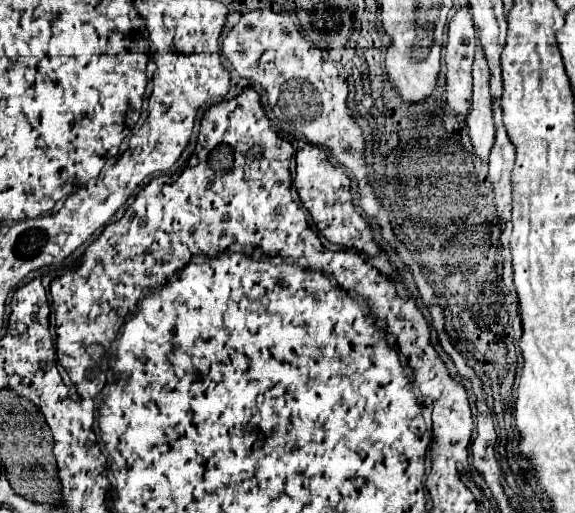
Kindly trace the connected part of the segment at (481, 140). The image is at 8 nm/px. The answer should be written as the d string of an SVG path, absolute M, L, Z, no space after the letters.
M480 48L474 60L474 96L472 96L472 112L466 118L466 128L472 140L472 148L476 156L488 164L490 148L494 144L494 122L492 122L492 98L488 90L488 64L484 62L484 54Z

